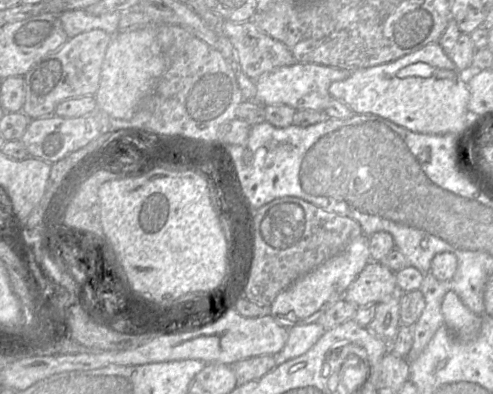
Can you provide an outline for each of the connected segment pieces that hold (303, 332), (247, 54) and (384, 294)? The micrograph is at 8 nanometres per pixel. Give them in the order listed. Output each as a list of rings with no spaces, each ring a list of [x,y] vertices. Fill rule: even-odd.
[[[317,322],[289,328],[285,346],[273,355],[276,366],[306,353],[324,333],[324,327]]]
[[[223,20],[222,34],[235,48],[240,69],[252,80],[297,63],[286,45],[262,32],[252,21]]]
[[[371,260],[351,283],[343,299],[356,307],[379,304],[398,291],[396,273]]]

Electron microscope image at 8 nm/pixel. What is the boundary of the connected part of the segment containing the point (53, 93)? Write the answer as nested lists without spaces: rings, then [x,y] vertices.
[[[93,29],[69,38],[58,50],[35,63],[24,77],[25,99],[22,112],[30,119],[53,115],[64,100],[93,96],[98,90],[101,68],[112,35]]]

